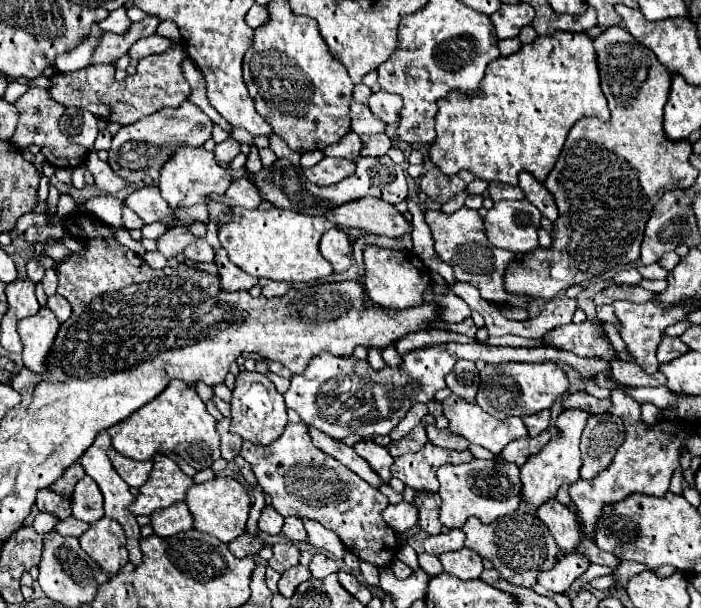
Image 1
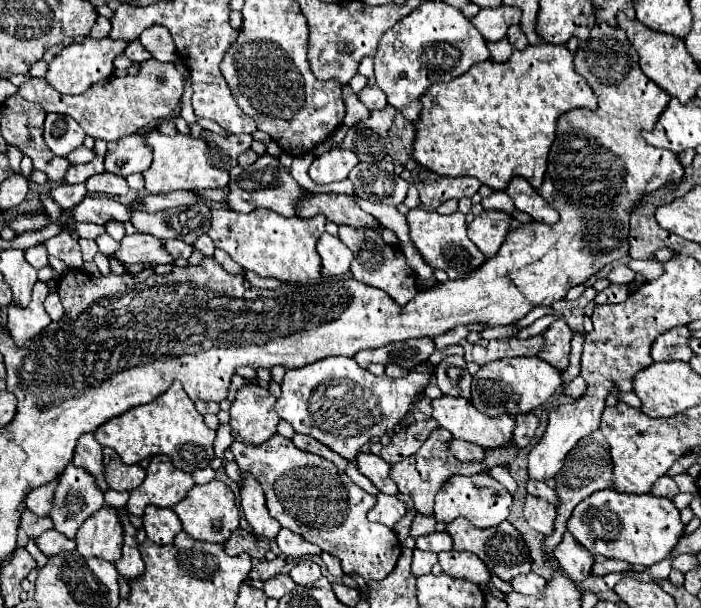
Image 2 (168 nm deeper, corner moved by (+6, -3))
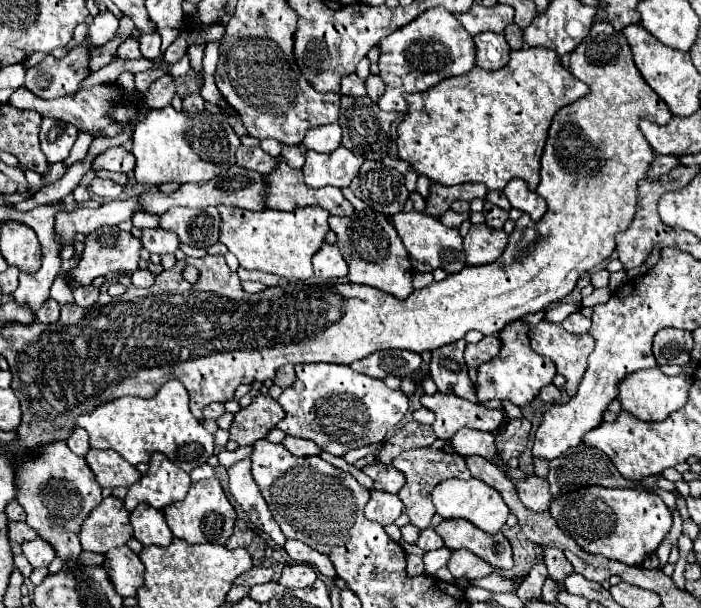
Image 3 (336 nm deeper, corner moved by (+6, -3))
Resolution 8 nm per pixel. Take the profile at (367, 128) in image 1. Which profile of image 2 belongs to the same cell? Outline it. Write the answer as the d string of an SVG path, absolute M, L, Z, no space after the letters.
M342 86L342 98L344 98L344 104L346 104L346 118L344 118L344 124L348 128L352 128L358 120L364 120L368 118L368 108L358 100L358 96L352 92L350 86Z

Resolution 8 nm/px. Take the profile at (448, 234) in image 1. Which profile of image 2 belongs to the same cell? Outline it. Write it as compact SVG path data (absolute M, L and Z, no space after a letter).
M412 208L406 214L406 222L410 228L412 244L418 248L422 258L432 268L444 270L448 274L448 278L452 278L452 280L466 278L470 272L474 272L484 262L484 254L466 236L466 218L460 212L454 212L450 216L440 216L438 212L432 212L432 210Z

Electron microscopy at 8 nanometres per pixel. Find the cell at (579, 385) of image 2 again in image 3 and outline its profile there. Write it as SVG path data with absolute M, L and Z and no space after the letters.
M549 384L542 390L542 394L538 394L538 398L544 402L556 403L562 398L562 393L554 384Z

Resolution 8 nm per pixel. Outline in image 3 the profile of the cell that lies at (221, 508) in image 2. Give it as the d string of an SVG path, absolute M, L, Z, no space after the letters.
M218 478L194 482L184 500L172 502L170 506L164 508L164 516L166 516L166 522L172 530L172 534L190 544L204 544L204 542L224 544L230 538L232 526L236 522L236 510L228 502Z

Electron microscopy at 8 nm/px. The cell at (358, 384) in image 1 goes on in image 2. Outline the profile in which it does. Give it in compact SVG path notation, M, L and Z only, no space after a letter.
M332 356L288 370L282 380L282 396L274 408L298 434L308 434L346 460L354 460L366 442L380 438L404 418L414 396L428 386L430 378L432 374L426 364L420 364L408 376L396 380L386 374L374 376L362 370L354 358Z

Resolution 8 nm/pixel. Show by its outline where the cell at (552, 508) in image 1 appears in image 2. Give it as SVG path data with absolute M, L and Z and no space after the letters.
M526 494L526 504L524 504L524 518L526 522L542 532L542 534L550 534L554 528L554 518L556 518L556 510L554 506L550 506L550 502L546 502L544 498Z

